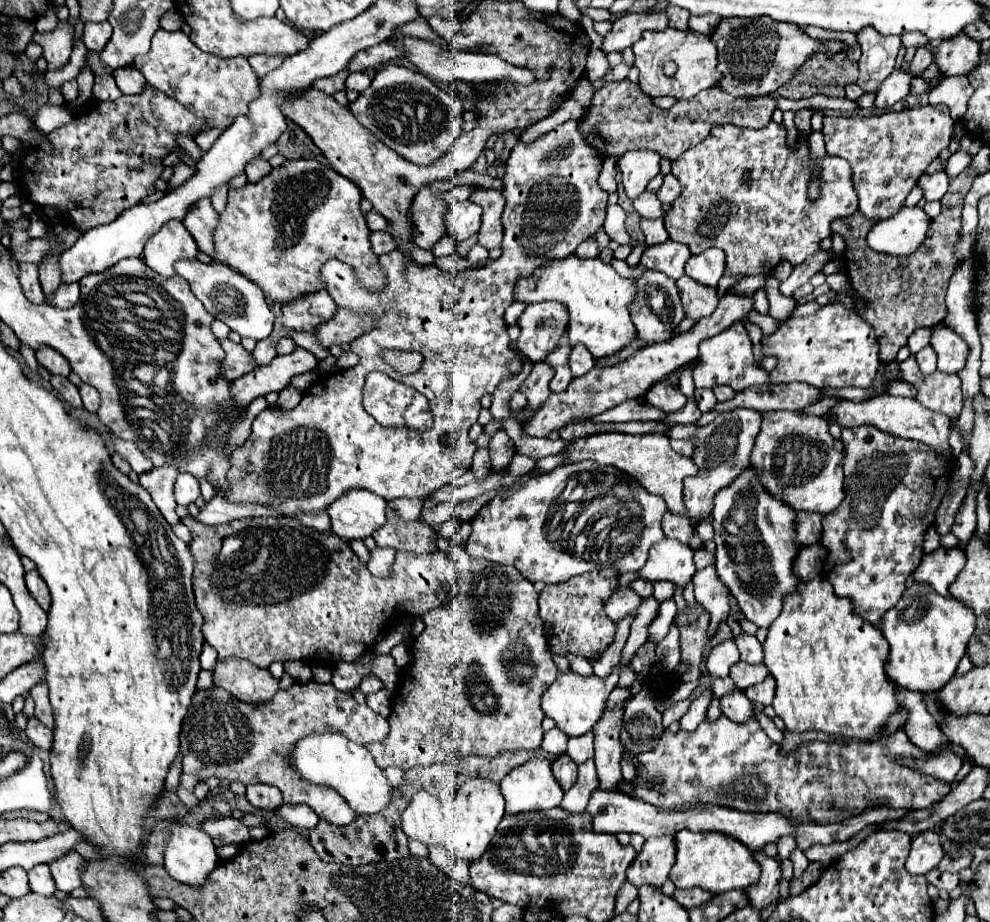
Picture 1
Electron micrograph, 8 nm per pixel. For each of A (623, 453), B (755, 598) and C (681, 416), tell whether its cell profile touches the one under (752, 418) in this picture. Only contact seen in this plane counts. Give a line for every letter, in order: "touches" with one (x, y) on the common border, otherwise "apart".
A: touches (684, 480)
B: touches (725, 486)
C: touches (676, 423)

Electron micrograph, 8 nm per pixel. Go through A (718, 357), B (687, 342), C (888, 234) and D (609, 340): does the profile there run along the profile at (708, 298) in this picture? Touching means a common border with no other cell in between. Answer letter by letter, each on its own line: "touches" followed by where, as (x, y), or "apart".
A: apart
B: touches (709, 315)
C: apart
D: apart

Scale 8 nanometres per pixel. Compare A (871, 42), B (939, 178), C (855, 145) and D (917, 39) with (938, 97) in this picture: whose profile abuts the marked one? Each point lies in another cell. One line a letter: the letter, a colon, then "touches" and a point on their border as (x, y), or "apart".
A: apart
B: apart
C: touches (947, 107)
D: apart

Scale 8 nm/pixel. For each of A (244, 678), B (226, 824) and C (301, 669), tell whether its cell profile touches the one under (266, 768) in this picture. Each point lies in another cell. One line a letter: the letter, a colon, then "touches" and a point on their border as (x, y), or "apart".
A: touches (244, 701)
B: apart
C: touches (303, 681)

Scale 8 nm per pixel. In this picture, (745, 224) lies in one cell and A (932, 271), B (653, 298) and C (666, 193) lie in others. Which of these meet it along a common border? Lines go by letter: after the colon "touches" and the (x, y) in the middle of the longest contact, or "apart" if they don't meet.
A: touches (841, 216)
B: apart
C: touches (679, 183)

